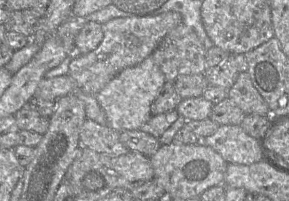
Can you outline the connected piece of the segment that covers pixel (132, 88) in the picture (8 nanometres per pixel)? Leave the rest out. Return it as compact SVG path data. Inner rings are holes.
M152 55L136 66L122 70L95 95L106 115L107 125L117 132L139 130L151 118L151 105L165 82Z

